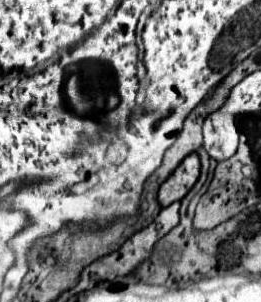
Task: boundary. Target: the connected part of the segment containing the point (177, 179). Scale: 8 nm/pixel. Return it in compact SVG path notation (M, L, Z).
M193 152L189 154L175 172L161 184L157 200L161 206L169 206L175 200L181 200L197 182L199 178L199 156Z

